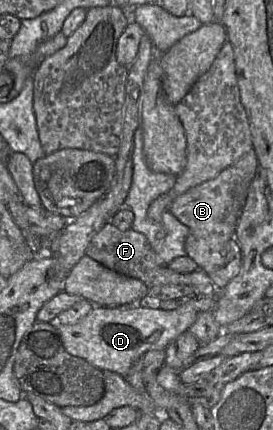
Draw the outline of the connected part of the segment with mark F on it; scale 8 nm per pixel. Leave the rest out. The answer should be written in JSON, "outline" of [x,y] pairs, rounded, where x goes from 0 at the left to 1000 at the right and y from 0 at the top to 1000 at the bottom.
{"outline":[[[399,514],[333,553],[311,593],[443,640],[509,649],[542,672],[582,663],[674,663],[700,670],[777,670],[784,665],[766,640],[736,626],[703,635],[648,635],[615,616],[586,616],[575,591],[531,547],[480,530],[443,537]]]}

